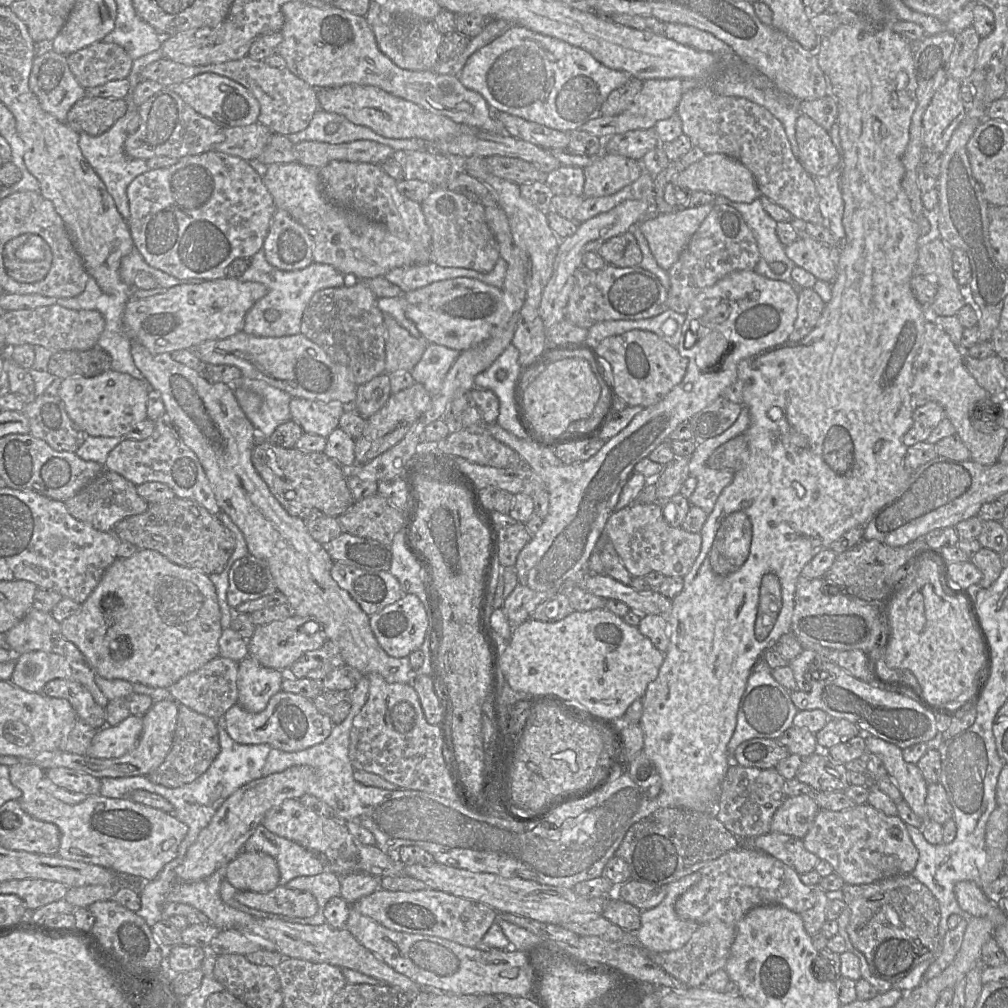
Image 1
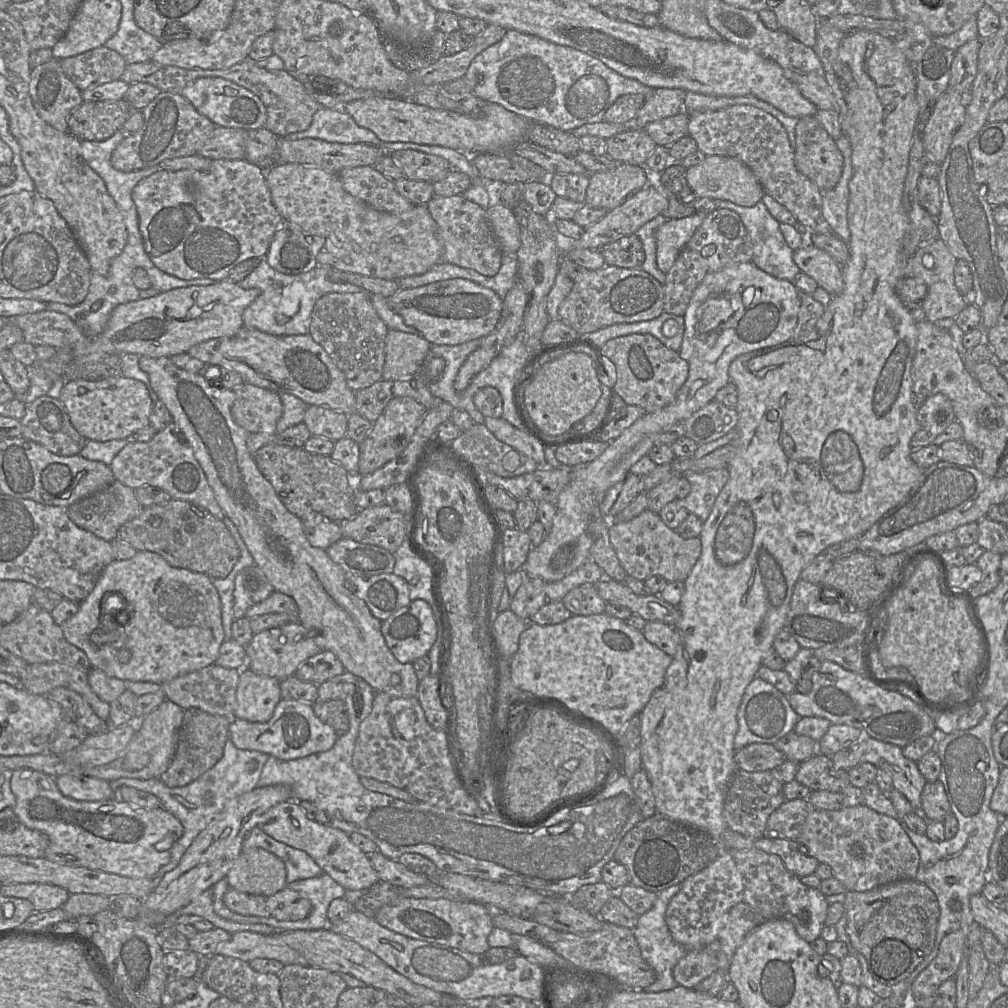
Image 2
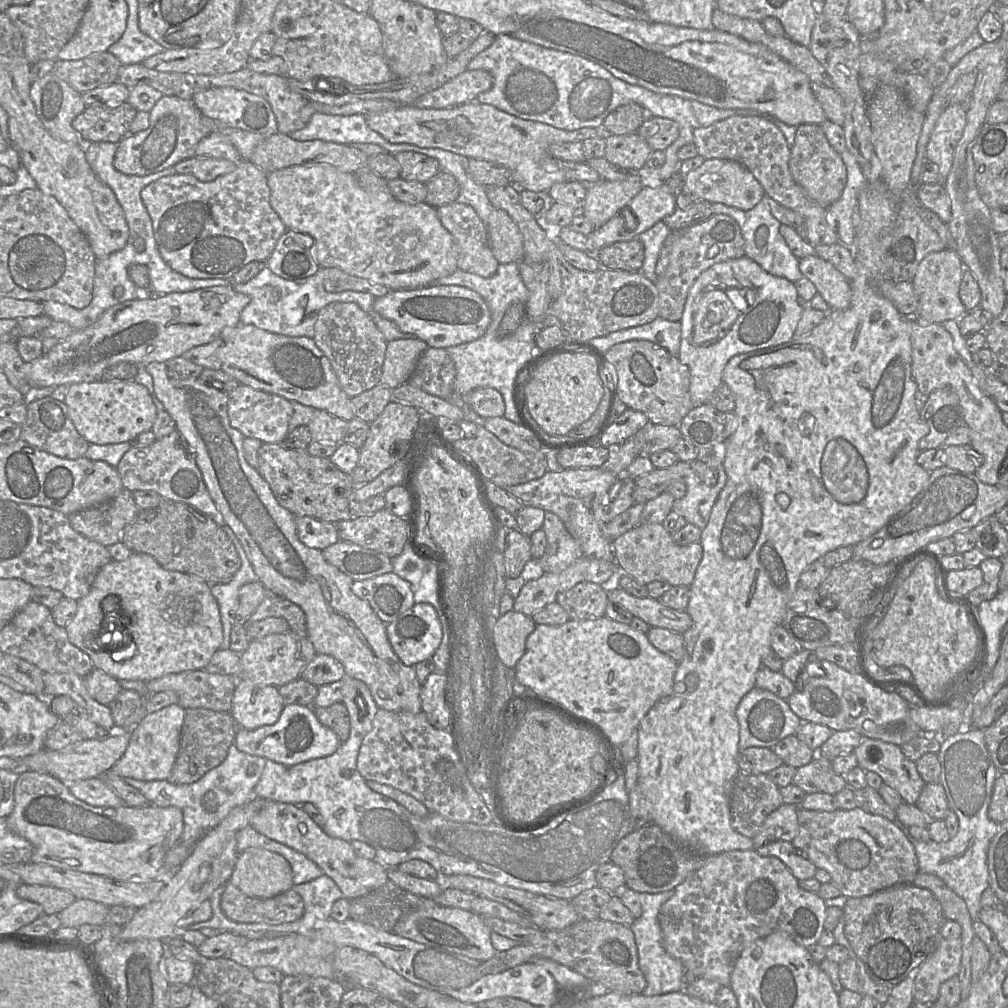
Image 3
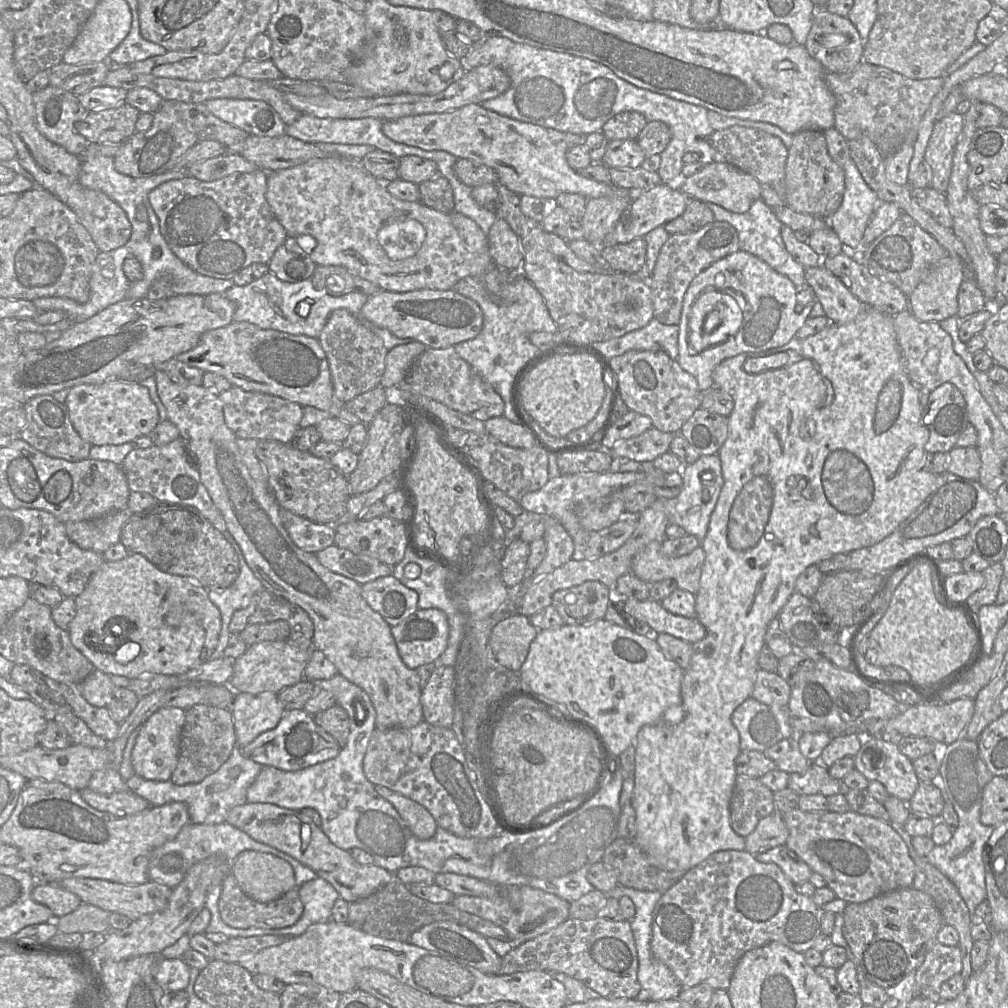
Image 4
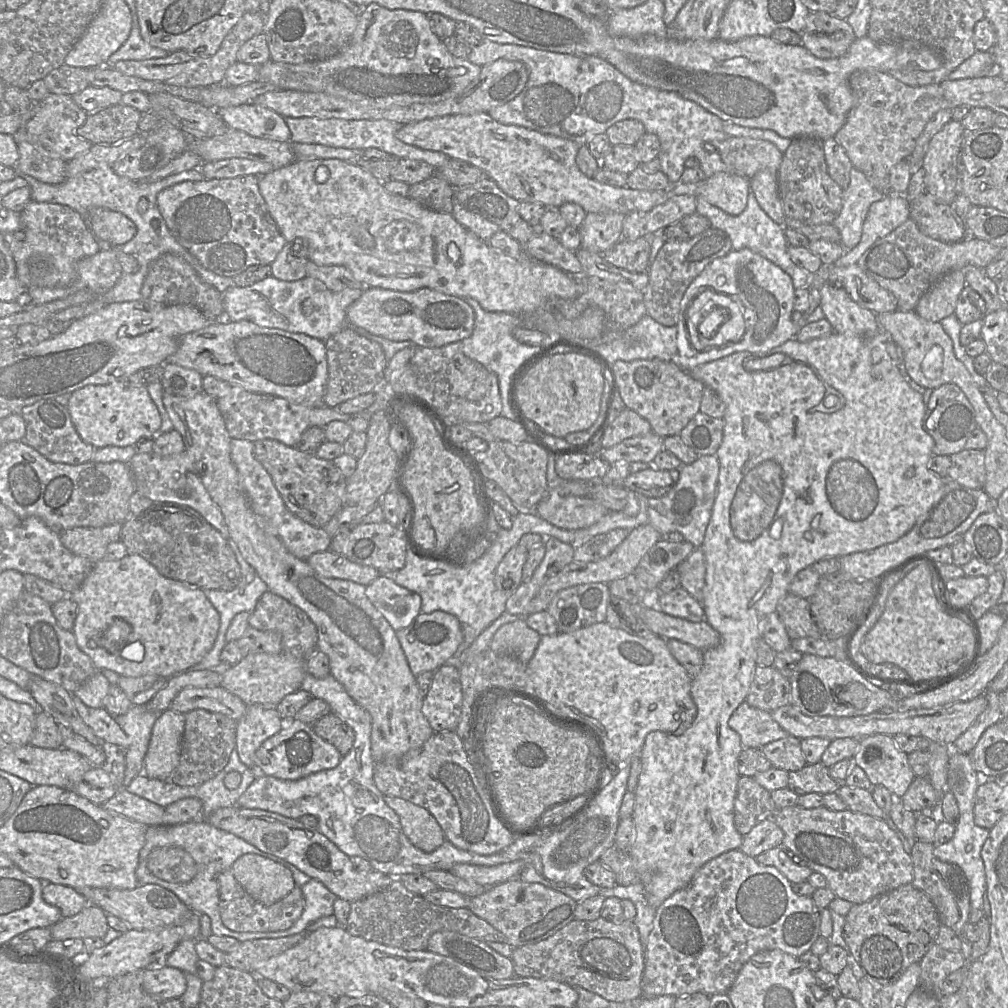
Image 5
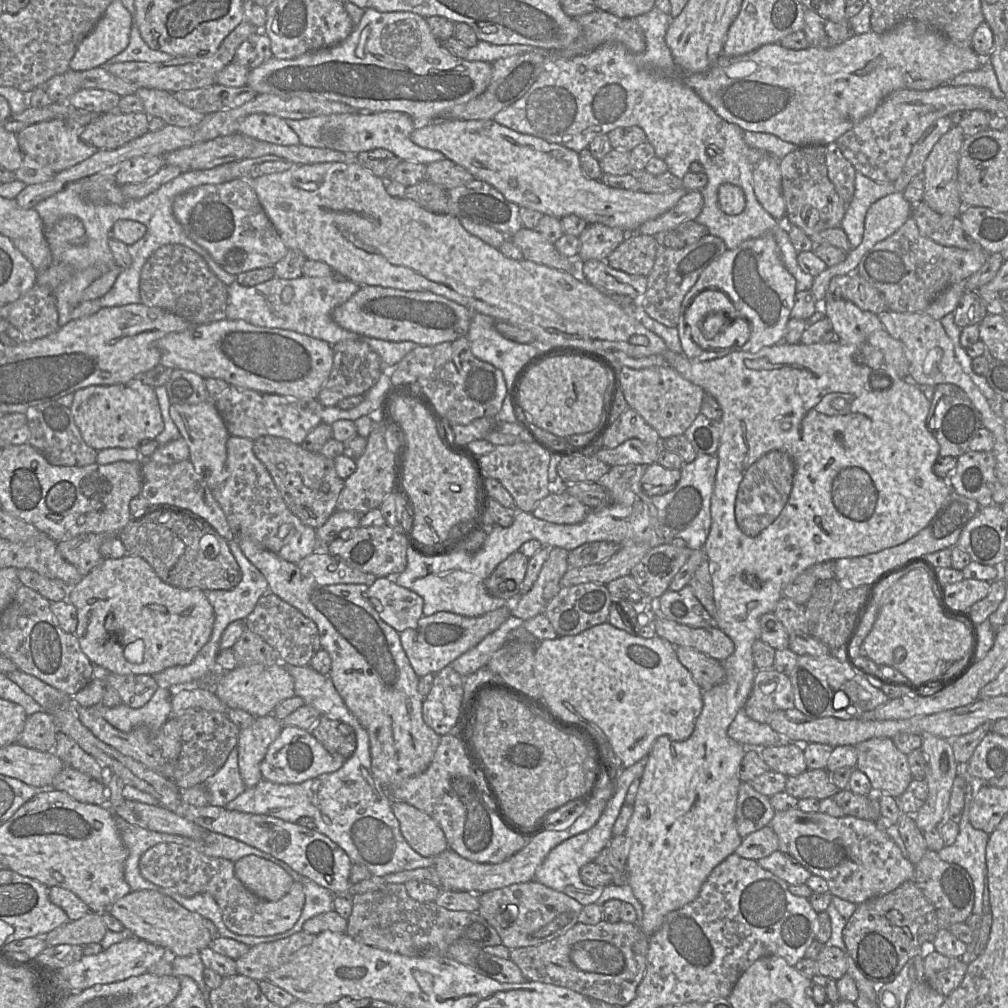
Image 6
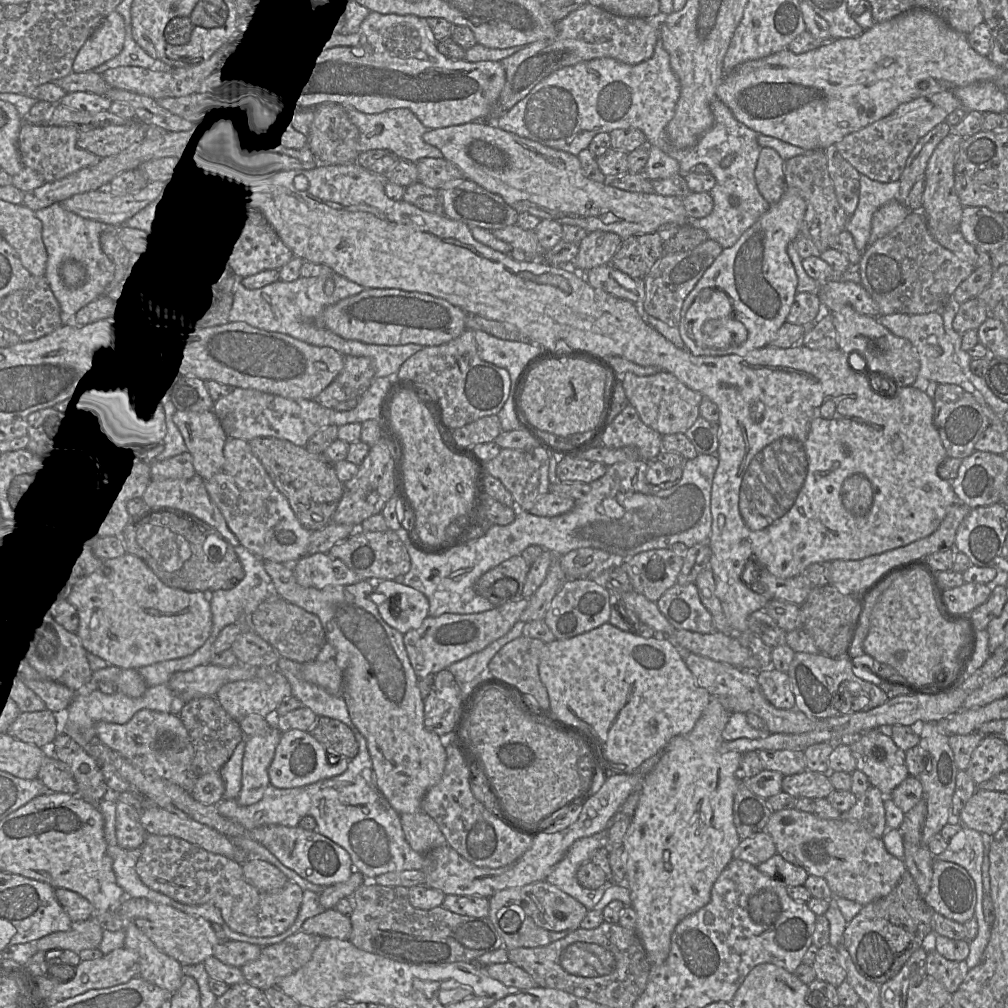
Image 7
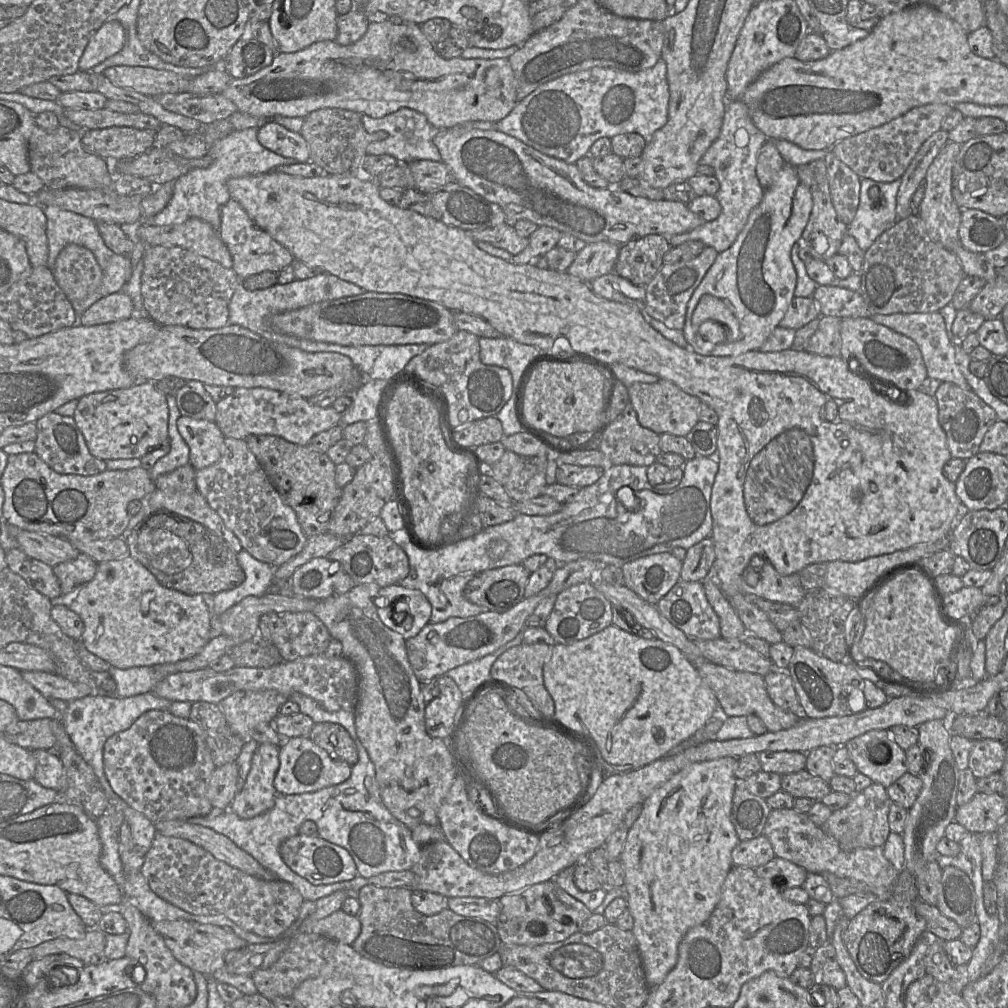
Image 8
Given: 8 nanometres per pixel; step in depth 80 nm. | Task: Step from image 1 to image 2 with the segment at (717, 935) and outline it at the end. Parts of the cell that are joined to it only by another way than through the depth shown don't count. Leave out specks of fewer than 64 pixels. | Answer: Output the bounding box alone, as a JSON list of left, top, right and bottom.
[673,940,718,988]

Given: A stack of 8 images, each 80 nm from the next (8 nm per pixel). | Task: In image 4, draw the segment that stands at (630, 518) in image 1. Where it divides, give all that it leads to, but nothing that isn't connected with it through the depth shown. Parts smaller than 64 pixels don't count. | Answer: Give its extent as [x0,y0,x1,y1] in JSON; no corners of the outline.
[630,541,705,595]

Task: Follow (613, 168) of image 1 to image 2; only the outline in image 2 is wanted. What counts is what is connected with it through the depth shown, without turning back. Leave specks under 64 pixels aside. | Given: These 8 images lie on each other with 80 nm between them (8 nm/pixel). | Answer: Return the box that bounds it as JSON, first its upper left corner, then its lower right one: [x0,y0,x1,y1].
[585,163,648,211]

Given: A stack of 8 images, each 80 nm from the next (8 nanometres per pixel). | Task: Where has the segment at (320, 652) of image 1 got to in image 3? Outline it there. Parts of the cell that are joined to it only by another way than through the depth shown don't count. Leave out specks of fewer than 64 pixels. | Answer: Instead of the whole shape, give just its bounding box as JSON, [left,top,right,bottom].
[300,654,345,687]

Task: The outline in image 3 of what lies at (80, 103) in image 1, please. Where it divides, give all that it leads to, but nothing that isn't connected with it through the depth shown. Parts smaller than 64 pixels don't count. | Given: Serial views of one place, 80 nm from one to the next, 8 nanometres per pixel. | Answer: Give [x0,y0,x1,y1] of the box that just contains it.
[72,101,137,144]

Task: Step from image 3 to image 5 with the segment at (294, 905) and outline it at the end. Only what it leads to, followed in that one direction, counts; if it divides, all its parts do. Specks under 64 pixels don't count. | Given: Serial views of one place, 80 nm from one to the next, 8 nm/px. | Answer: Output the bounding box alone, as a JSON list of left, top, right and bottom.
[217,869,305,932]

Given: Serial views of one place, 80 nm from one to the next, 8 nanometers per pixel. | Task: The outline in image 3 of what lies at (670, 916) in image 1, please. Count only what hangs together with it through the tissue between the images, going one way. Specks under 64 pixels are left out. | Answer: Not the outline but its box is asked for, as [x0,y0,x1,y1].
[630,890,685,996]

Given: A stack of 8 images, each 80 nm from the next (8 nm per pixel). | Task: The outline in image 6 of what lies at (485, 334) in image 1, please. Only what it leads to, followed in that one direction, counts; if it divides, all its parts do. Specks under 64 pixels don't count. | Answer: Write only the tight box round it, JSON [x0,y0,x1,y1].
[332,286,472,346]

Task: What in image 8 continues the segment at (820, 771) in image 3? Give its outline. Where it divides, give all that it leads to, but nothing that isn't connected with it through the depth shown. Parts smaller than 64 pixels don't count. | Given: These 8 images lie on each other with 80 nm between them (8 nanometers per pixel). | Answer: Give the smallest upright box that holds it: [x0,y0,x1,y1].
[781,769,832,801]

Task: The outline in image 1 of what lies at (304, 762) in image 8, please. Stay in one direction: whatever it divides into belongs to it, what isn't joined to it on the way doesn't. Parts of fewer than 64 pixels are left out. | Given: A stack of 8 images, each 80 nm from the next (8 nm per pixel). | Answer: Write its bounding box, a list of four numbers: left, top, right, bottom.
[223,690,334,752]

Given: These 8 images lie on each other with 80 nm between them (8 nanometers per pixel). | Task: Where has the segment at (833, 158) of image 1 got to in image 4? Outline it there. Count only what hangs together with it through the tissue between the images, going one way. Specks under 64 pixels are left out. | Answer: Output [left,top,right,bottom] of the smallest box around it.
[784,129,844,219]

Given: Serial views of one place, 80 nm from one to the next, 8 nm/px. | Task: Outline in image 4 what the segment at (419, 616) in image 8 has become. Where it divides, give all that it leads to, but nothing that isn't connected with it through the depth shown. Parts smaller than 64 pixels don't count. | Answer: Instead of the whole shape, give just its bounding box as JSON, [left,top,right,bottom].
[361,575,418,627]

